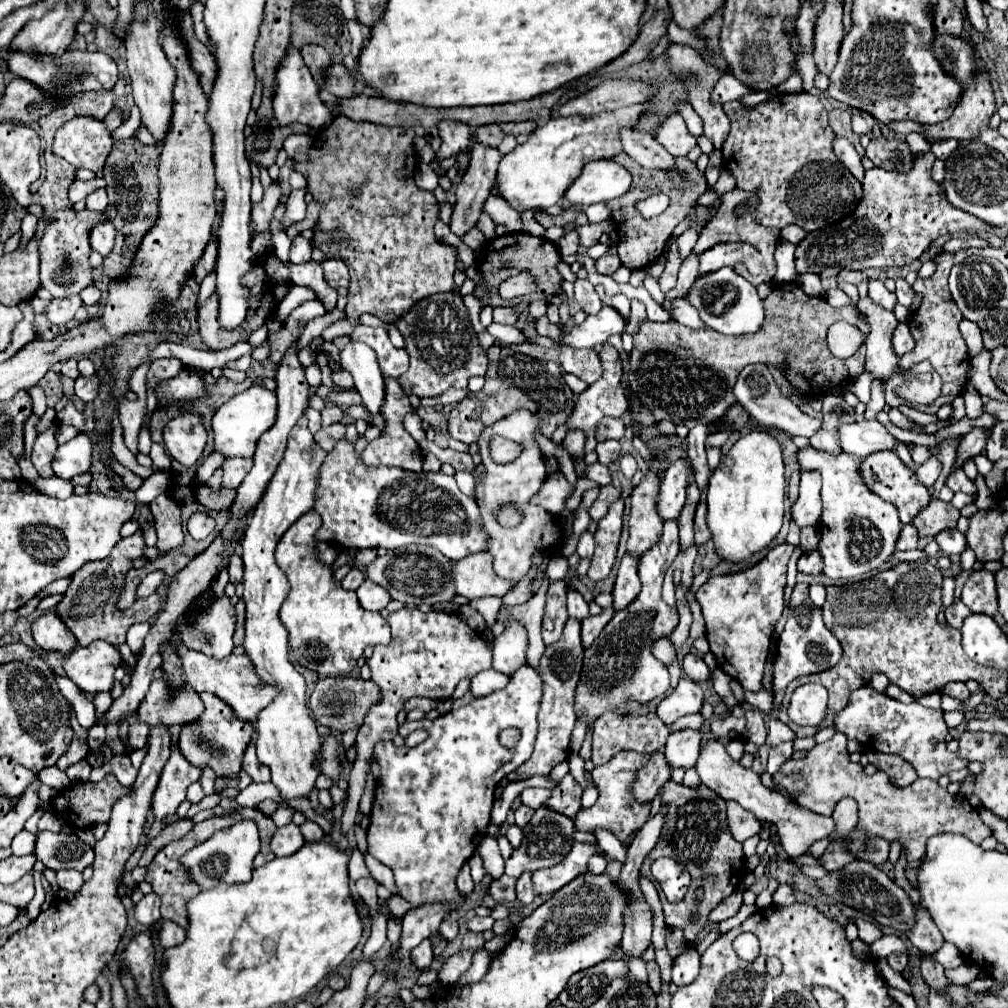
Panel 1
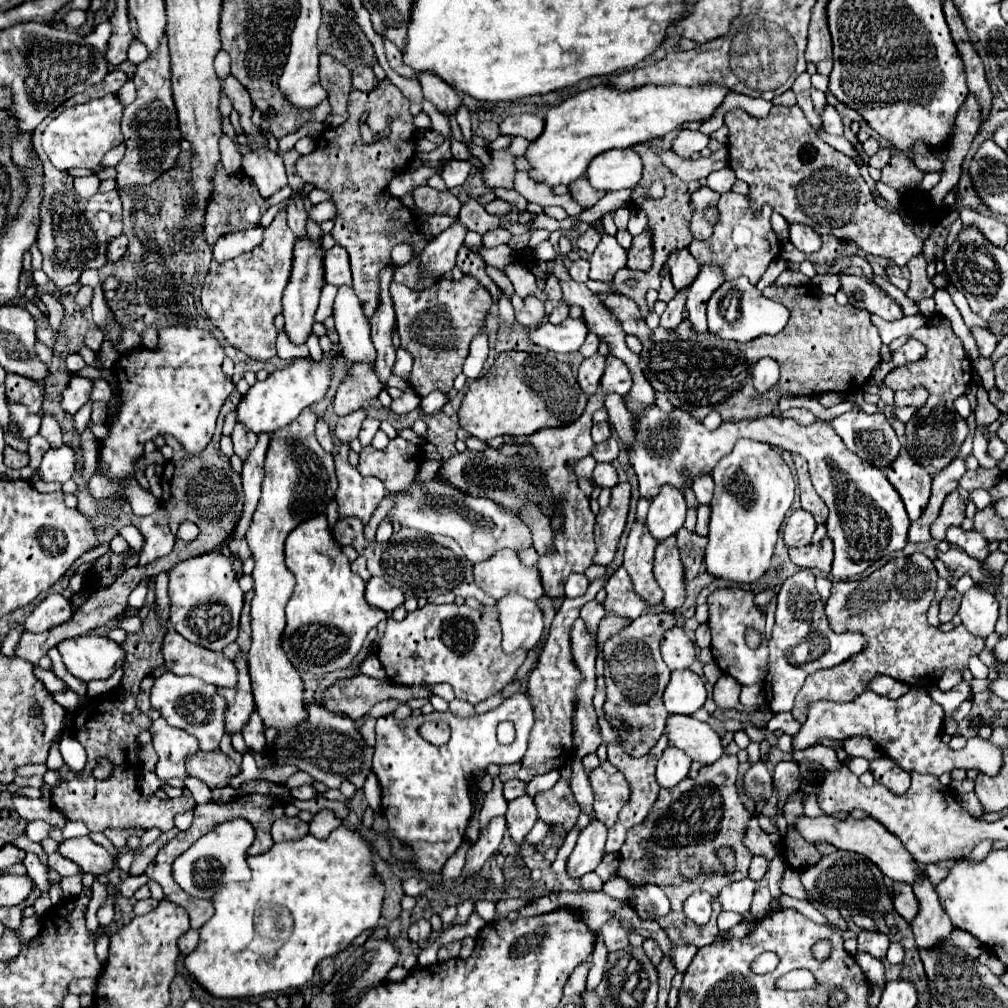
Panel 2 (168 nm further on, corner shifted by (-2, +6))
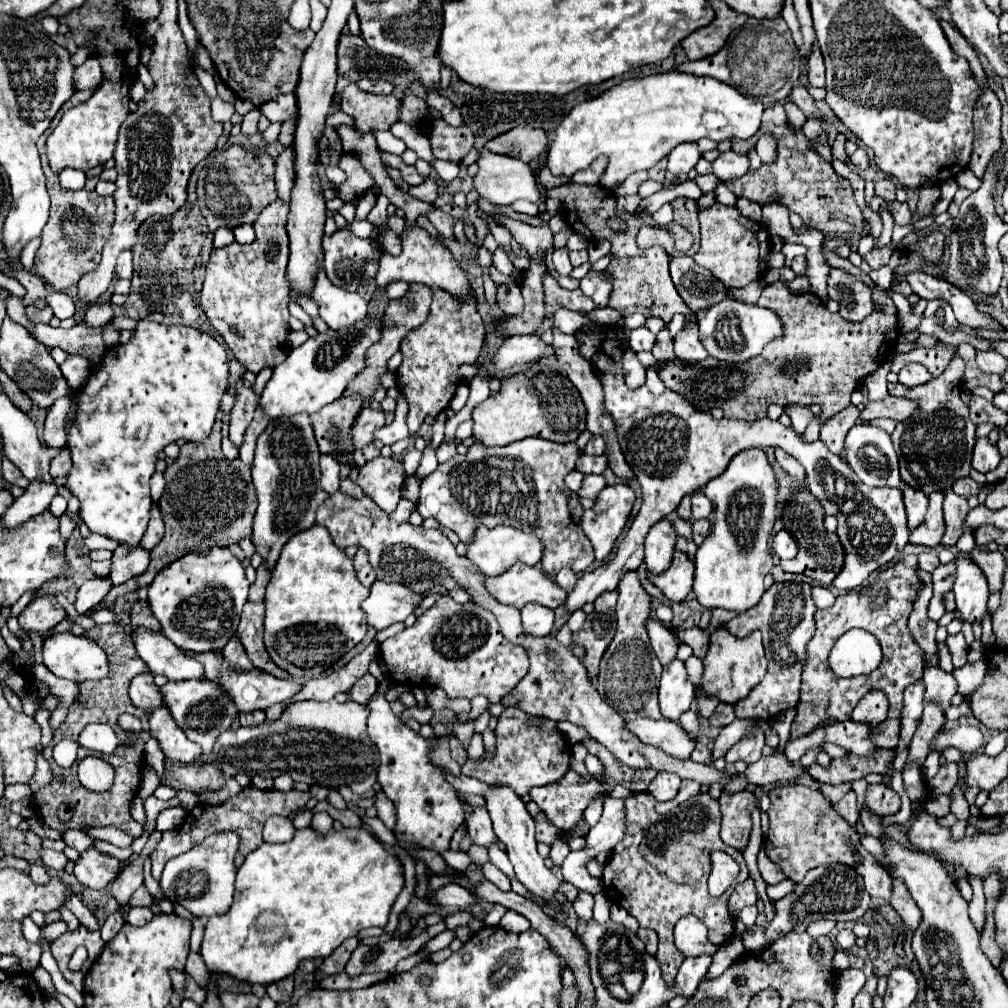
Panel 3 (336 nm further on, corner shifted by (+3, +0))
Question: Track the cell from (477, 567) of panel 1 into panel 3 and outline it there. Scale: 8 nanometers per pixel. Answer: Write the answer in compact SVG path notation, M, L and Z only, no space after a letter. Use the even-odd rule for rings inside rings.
M512 566L512 570L488 578L488 590L504 604L524 608L530 602L538 602L550 610L562 606L568 592L562 590L554 578L546 576L536 566Z

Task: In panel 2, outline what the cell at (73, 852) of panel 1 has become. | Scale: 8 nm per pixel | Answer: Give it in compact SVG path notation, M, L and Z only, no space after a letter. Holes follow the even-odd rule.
M89 836L63 840L57 852L75 864L81 866L83 872L91 872L93 876L107 874L113 868L113 856L99 844L95 844Z

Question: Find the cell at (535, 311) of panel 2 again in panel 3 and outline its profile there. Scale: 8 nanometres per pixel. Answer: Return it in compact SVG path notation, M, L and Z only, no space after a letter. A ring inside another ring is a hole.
M516 282L512 284L500 284L496 288L496 304L504 314L516 314L520 312L520 306L524 300L520 298L520 288Z

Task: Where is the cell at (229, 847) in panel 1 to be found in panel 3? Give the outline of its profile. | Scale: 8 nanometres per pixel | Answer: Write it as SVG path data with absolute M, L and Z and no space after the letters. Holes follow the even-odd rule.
M216 832L190 852L168 860L160 878L160 888L170 900L178 902L198 918L224 914L232 906L234 896L236 852L238 852L238 836L232 832Z

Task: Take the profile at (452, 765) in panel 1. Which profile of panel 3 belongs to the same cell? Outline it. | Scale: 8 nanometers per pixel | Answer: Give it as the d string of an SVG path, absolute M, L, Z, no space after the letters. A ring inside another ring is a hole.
M380 682L380 690L374 700L368 704L368 734L380 752L380 768L378 782L382 792L396 804L398 824L394 830L396 840L400 842L416 842L424 848L430 848L438 854L448 850L452 834L464 824L464 810L460 800L456 798L456 790L448 786L444 780L442 768L430 764L430 746L436 744L436 738L424 740L420 734L412 734L398 716L392 714L390 704L384 700L384 690L388 690L388 682Z

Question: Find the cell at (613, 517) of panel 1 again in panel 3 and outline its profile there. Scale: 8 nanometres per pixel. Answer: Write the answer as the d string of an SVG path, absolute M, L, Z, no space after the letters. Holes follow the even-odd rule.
M628 484L606 486L598 496L590 510L584 510L580 528L590 538L594 546L596 560L604 560L626 526L636 494Z

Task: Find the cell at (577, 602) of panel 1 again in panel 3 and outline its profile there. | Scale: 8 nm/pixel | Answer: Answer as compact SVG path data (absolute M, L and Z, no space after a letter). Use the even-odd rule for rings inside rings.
M564 568L564 570L560 570L558 574L556 574L556 582L560 584L560 586L564 586L564 590L566 592L570 592L574 586L576 586L576 574L570 570L570 568Z

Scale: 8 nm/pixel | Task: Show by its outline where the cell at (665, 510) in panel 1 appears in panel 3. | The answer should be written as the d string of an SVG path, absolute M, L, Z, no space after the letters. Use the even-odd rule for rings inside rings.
M664 518L664 522L658 522L658 526L654 526L646 536L644 564L650 574L662 574L664 570L668 570L674 556L674 544L676 534L672 522Z

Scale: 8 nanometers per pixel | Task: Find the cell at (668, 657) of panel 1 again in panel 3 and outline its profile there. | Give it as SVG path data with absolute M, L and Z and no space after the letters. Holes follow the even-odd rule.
M638 572L626 574L618 586L618 604L616 604L616 616L618 616L618 628L612 644L604 652L604 658L600 662L600 674L596 680L596 688L604 702L608 702L622 718L656 718L660 720L660 708L658 708L658 682L662 664L656 658L648 634L644 630L644 622L650 616L650 594L642 588L638 580Z

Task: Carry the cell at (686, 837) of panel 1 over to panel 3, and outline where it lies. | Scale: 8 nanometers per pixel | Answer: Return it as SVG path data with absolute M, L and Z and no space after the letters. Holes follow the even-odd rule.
M648 792L626 798L624 802L628 830L624 840L612 850L608 866L604 866L604 892L612 902L624 906L640 922L640 926L656 930L660 938L656 960L662 968L666 984L670 984L676 978L680 964L684 962L684 956L674 946L672 938L672 928L684 914L694 914L706 924L708 939L714 945L720 946L734 936L734 918L728 912L728 898L734 886L730 886L720 898L708 894L706 880L712 866L710 854L722 850L740 862L736 884L748 878L748 868L742 854L720 840L720 808L708 792L700 792L696 798L680 804L676 812L666 816L656 814L656 800ZM684 874L688 874L688 880Z

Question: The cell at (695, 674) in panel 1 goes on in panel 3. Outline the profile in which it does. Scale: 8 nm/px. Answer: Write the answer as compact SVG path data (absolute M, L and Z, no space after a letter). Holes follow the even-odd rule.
M648 618L648 622L646 622L646 630L648 630L650 642L652 642L652 648L658 656L658 660L662 662L662 666L666 666L676 656L678 640L672 636L672 632L662 622L652 620L652 618Z

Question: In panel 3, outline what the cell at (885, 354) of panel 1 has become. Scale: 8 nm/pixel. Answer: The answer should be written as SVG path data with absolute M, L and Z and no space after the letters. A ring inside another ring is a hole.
M830 268L828 296L840 302L840 316L850 322L860 322L874 312L872 290L842 268Z

